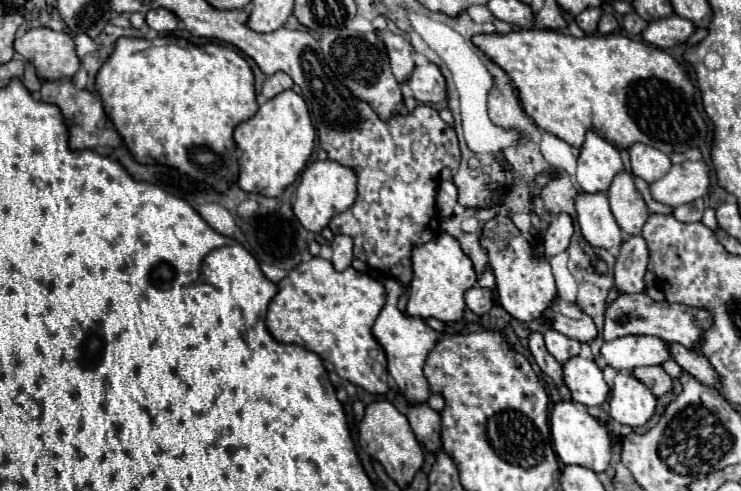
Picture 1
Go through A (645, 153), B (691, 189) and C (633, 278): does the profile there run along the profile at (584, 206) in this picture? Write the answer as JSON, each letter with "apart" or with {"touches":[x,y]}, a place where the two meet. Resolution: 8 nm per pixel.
{"A":"apart","B":"apart","C":{"touches":[620,243]}}

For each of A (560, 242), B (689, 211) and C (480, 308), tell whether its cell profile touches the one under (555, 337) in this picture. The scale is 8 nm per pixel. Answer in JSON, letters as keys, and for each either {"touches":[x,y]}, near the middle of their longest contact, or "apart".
{"A":"apart","B":"apart","C":"apart"}

